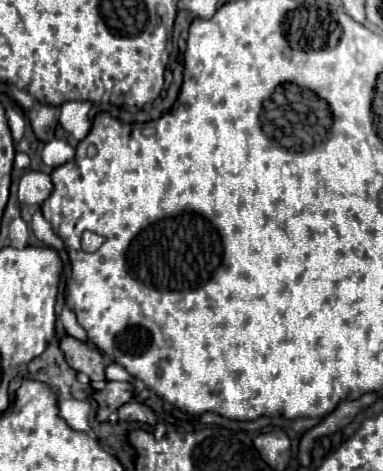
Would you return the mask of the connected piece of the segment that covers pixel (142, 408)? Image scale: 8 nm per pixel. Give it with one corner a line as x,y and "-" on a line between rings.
126,402
126,406
118,408
118,418
120,420
134,420
134,422
144,422
144,424
156,424
154,412
140,402

